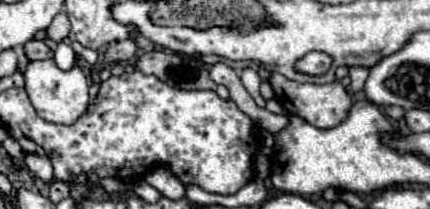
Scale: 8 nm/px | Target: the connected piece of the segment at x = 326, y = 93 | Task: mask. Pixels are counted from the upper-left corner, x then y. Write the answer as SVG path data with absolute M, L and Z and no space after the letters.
M272 73L269 82L276 94L276 100L282 103L282 107L288 113L302 117L304 121L308 121L310 125L314 125L318 129L338 127L342 121L346 121L346 117L350 113L352 97L348 95L346 87L340 81L334 81L330 85L310 85L310 83L296 83L296 81L282 77L279 73Z

